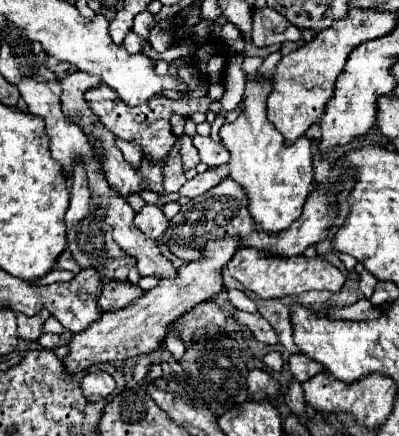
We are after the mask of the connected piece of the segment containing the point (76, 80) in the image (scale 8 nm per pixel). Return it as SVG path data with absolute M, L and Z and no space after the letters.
M74 72L74 74L64 76L60 80L60 84L62 84L62 110L64 110L64 114L68 114L74 122L78 122L82 126L82 130L86 134L90 134L90 124L96 120L96 116L88 108L84 94L88 88L100 86L102 80L88 76L84 72Z

